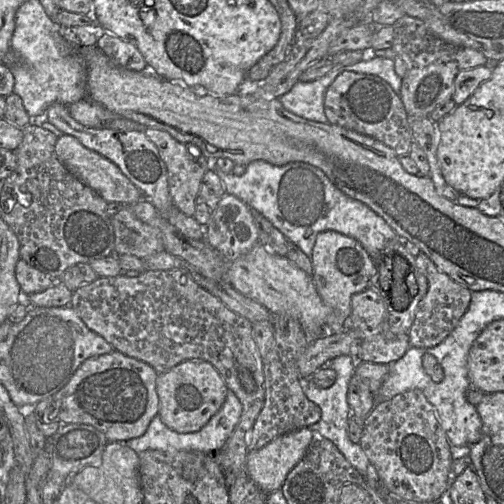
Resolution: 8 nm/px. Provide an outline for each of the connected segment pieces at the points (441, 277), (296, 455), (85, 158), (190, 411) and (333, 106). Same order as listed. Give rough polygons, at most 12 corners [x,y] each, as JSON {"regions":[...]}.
{"regions":[[[415,257],[428,287],[409,344],[431,348],[456,327],[472,291]],[[302,427],[247,456],[249,478],[280,489],[315,434]],[[57,136],[64,165],[107,202],[145,199],[120,168],[77,138]],[[186,360],[159,373],[158,415],[201,429],[228,392],[216,368]],[[343,71],[327,89],[330,124],[398,157],[413,142],[400,95],[380,77]]]}

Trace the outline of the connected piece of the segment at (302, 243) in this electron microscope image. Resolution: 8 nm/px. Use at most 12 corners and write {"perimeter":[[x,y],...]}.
{"perimeter":[[305,162],[215,170],[226,193],[310,258],[330,230],[375,260],[404,245]]}

